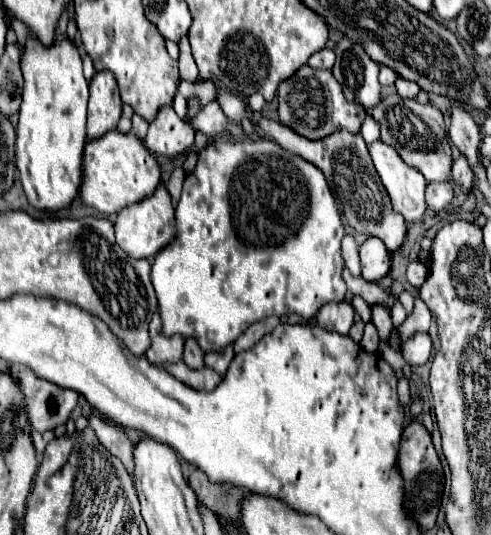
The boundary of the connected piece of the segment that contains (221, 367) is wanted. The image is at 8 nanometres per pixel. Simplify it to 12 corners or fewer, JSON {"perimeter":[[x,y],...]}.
{"perimeter":[[233,346],[205,354],[205,366],[225,376],[235,358]]}

